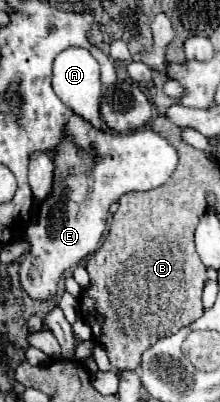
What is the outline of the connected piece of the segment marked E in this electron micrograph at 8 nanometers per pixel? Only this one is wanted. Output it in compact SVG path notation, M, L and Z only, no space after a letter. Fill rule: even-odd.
M72 116L68 122L68 138L58 146L54 154L54 190L50 198L40 206L38 222L36 226L28 226L26 240L30 242L30 252L26 254L26 262L20 264L20 282L26 294L32 300L38 302L52 302L54 296L58 296L60 282L64 274L76 266L82 264L92 252L96 252L98 242L102 238L102 232L106 228L106 216L108 206L112 202L118 202L122 194L134 192L134 190L152 190L164 184L178 162L178 152L172 148L172 144L162 136L160 132L154 132L152 128L136 130L132 134L106 134L96 128L92 128L90 122L82 120L80 116Z

